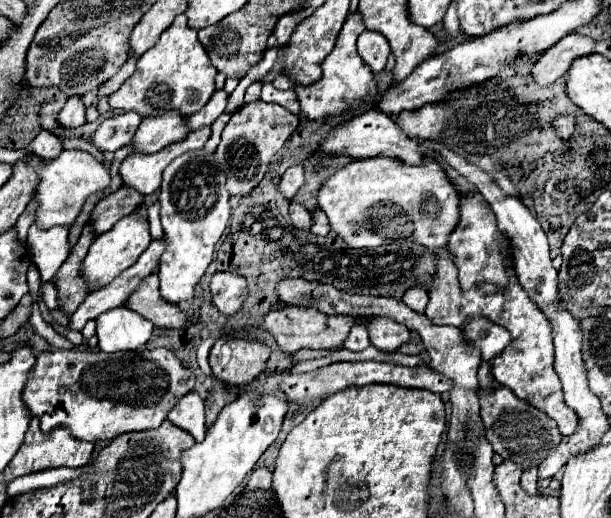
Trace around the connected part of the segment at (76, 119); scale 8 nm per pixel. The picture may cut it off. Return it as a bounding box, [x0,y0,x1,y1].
[59,96,87,126]

